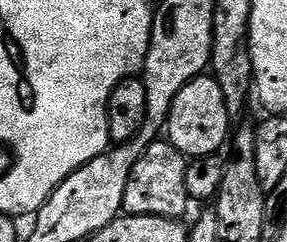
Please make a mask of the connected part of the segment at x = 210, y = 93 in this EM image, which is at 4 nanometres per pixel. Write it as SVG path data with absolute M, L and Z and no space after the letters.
M210 74L197 76L181 93L177 93L177 101L169 109L166 138L184 157L200 159L206 155L222 152L223 142L228 142L233 131L233 120L229 117L229 109L225 105L225 93L221 93L221 85Z

